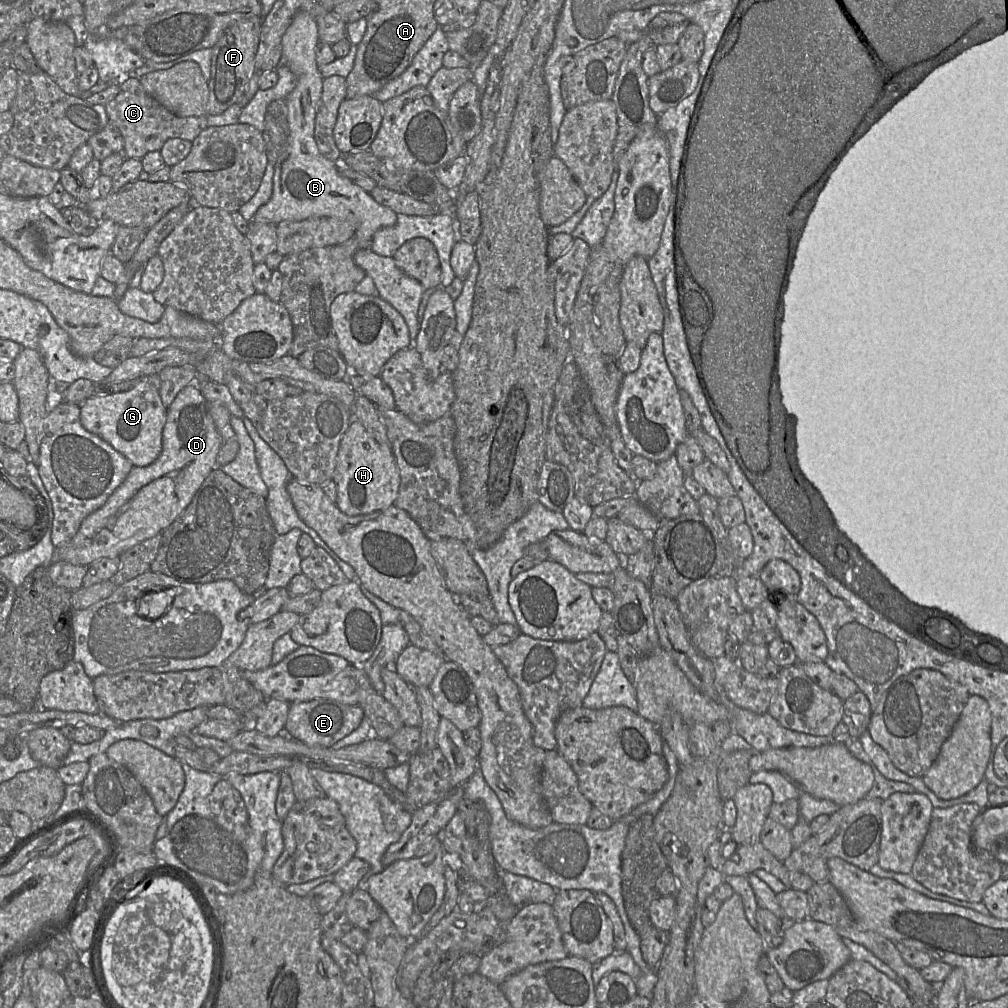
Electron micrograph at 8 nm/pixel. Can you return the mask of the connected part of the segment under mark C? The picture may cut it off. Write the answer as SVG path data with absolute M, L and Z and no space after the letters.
M131 77L119 84L119 93L104 107L109 122L117 127L124 139L126 158L141 160L150 152L160 152L165 142L173 138L192 142L208 127L207 116L176 116L146 93L139 79Z

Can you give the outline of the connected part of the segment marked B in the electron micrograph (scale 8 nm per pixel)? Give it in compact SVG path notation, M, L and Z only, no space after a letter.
M298 12L282 38L282 63L296 76L297 85L286 97L288 110L289 136L287 143L274 166L273 193L270 200L262 205L255 215L255 221L278 224L283 220L300 221L308 218L332 217L355 225L355 234L360 249L368 249L374 234L383 227L394 226L397 214L390 208L380 205L367 191L352 183L340 172L339 162L325 158L314 139L315 117L322 97L322 77L316 61L315 48L319 41L316 18L308 12Z

